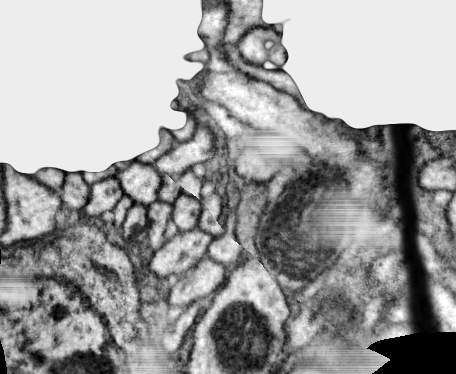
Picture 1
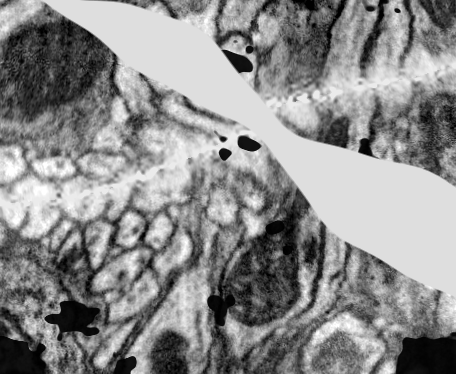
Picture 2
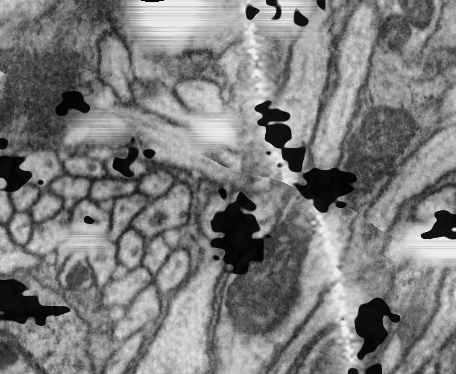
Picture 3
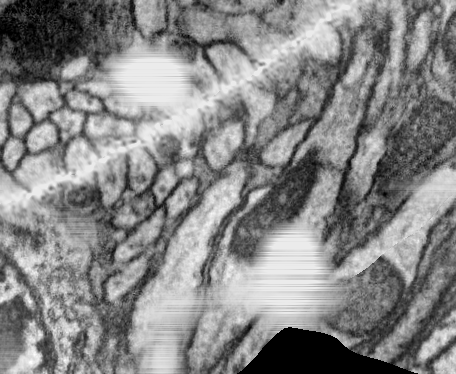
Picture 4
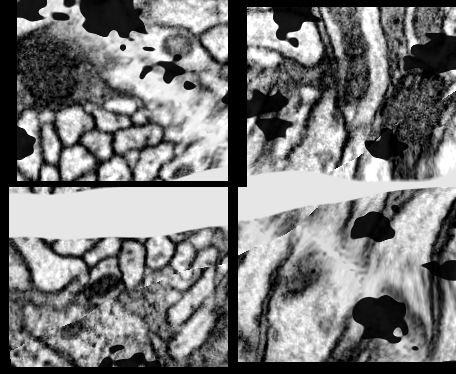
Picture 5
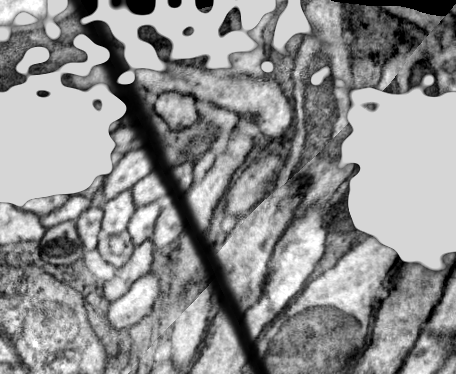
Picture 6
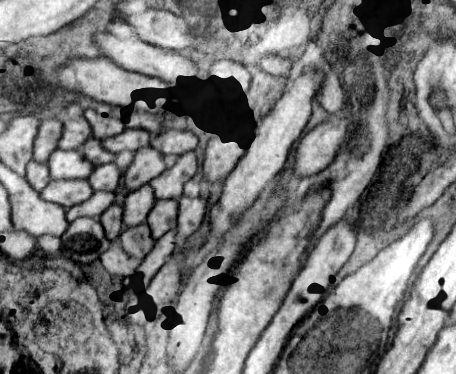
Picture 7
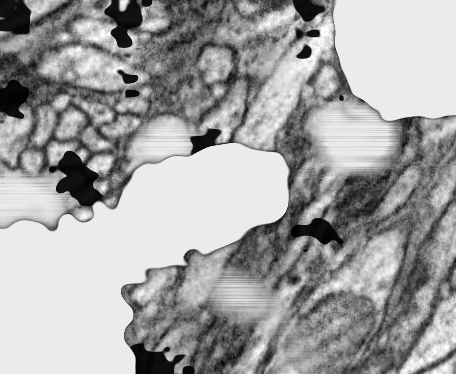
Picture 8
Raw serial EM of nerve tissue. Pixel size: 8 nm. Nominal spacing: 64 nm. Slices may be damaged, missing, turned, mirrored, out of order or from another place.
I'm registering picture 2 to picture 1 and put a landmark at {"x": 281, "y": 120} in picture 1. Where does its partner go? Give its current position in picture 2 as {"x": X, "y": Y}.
{"x": 252, "y": 165}

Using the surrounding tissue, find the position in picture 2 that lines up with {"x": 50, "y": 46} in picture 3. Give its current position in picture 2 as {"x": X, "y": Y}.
{"x": 70, "y": 32}

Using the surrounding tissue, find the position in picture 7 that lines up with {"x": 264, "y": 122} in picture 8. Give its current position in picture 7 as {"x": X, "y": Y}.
{"x": 275, "y": 138}

